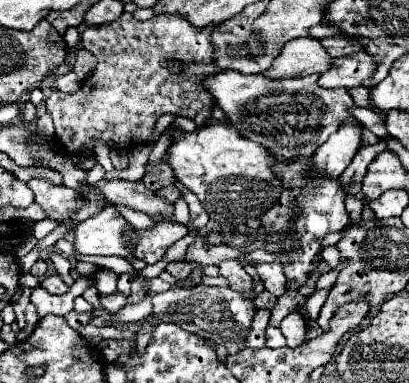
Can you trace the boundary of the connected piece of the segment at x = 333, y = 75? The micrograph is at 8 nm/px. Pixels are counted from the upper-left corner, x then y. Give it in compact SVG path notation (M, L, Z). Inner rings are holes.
M356 52L344 58L334 58L330 68L320 74L318 84L322 88L354 88L372 76L372 56L366 52Z

